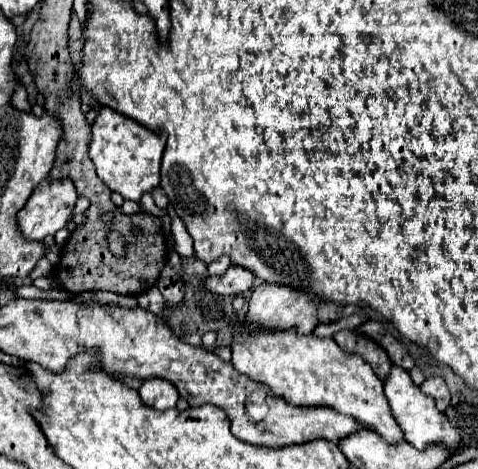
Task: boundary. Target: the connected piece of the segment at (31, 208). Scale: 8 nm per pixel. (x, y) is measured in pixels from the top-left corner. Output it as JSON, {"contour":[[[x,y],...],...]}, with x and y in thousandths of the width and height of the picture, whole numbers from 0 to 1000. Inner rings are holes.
{"contour":[[[90,384],[36,456],[44,503],[61,516],[86,516],[94,503],[111,503],[144,473],[157,426],[161,409],[149,384]]]}

